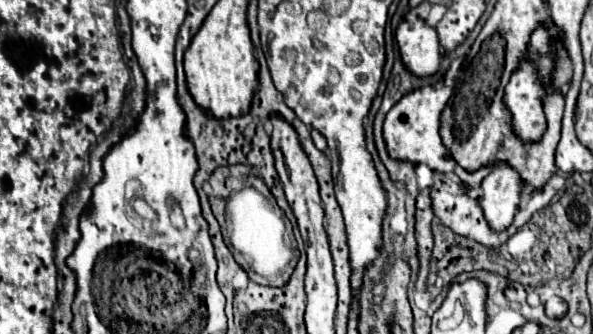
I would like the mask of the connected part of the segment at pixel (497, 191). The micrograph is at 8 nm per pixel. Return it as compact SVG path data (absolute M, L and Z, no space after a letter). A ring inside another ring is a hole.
M496 161L490 175L482 181L480 205L492 229L506 229L520 203L520 193L528 183L506 161Z

